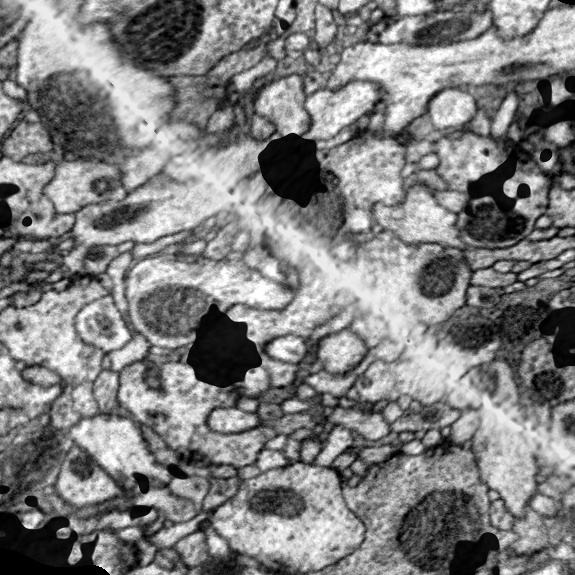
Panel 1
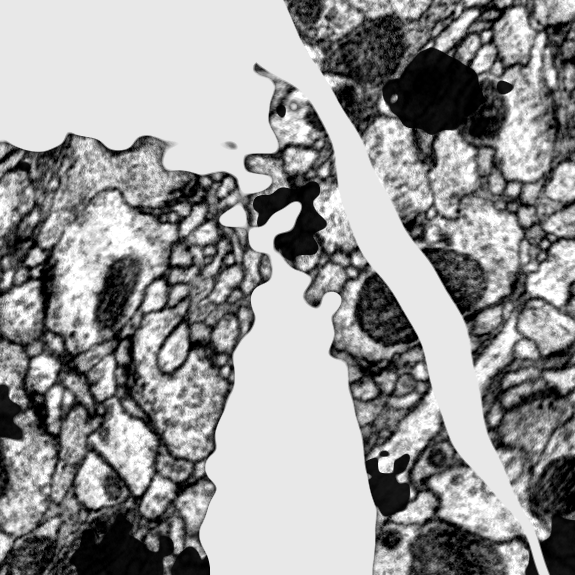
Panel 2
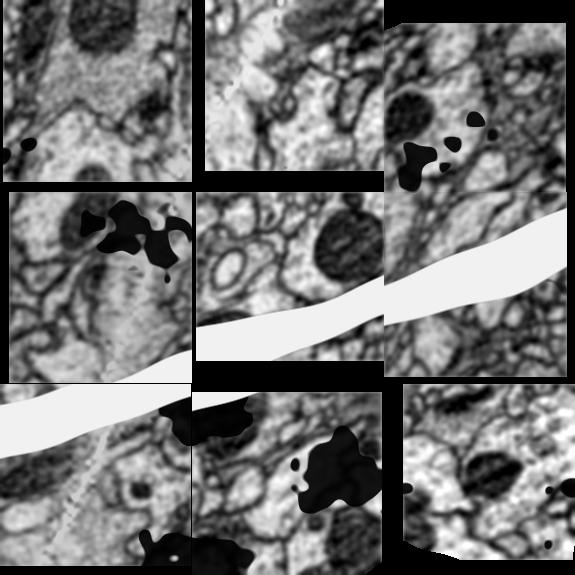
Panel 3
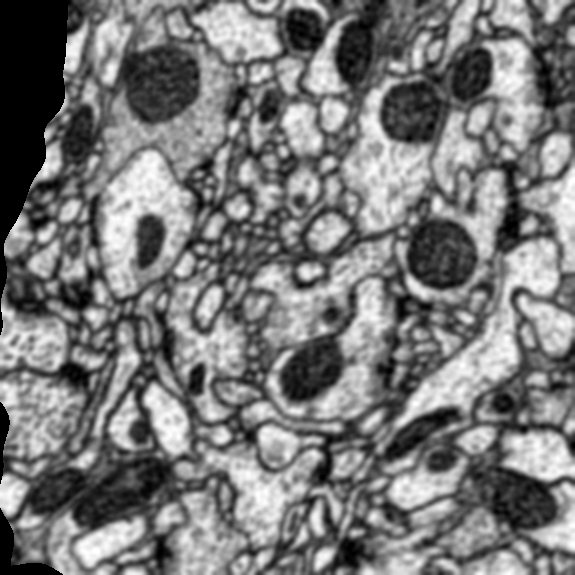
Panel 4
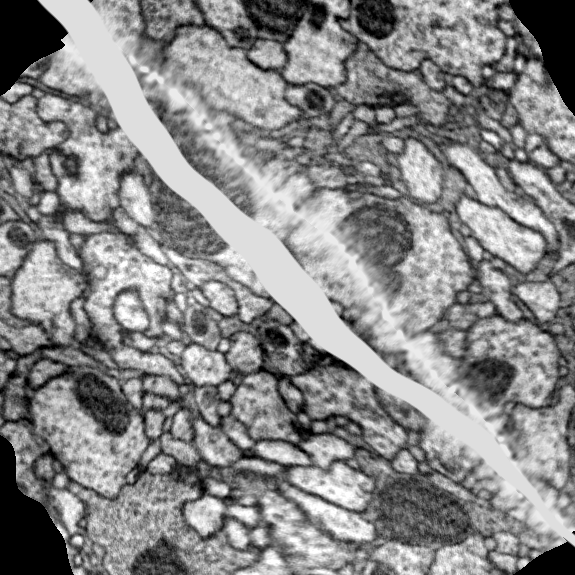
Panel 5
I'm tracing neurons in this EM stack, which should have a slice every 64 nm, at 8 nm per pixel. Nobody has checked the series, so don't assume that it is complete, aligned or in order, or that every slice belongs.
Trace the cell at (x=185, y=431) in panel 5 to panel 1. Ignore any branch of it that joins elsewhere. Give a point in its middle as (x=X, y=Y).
(x=339, y=441)

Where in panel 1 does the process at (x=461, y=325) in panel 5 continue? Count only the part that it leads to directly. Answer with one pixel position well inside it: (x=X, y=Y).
(x=429, y=179)

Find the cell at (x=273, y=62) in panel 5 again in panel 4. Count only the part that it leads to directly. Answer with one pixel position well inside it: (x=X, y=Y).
(x=477, y=441)

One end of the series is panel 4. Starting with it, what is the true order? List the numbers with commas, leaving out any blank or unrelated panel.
4, 1, 2, 3, 5

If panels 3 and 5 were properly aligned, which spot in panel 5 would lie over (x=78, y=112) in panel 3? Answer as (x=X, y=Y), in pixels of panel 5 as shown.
(x=118, y=494)

